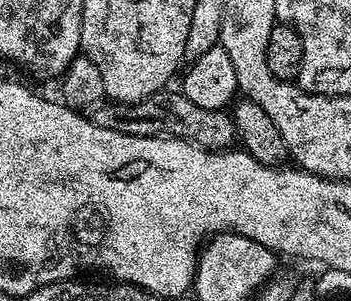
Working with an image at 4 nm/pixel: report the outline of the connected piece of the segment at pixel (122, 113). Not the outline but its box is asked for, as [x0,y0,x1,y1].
[89,90,236,152]

